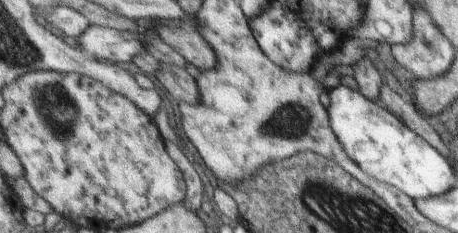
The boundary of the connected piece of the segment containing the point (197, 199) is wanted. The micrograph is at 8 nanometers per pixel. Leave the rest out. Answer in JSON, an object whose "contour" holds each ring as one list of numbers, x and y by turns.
{"contour":[[166,141,167,147,172,158,178,163,180,169,185,174,187,185,189,186,189,195,184,201,189,210,196,213,201,208,207,207,207,198,204,193,204,183,200,177,200,171,196,169,196,165,190,161,190,157,184,153,181,145,174,141]]}

